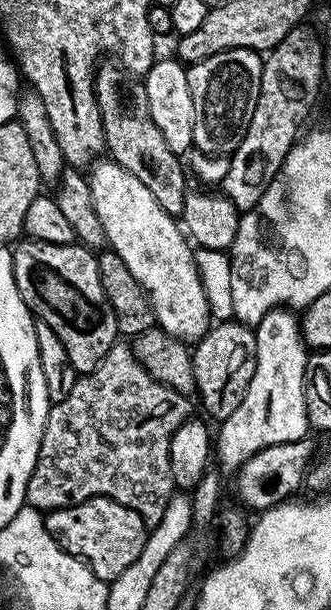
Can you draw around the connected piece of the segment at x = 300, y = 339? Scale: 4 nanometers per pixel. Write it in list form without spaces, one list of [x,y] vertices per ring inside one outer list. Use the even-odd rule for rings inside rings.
[[[277,308],[255,326],[257,353],[251,386],[231,418],[220,421],[215,432],[215,460],[222,473],[233,474],[267,446],[306,439],[310,431],[305,401],[305,371],[309,352],[296,311]]]

